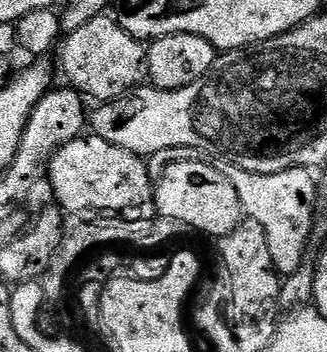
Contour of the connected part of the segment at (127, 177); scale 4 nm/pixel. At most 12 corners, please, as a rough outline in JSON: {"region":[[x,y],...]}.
{"region":[[102,137],[48,166],[63,214],[89,223],[155,215],[149,164]]}

